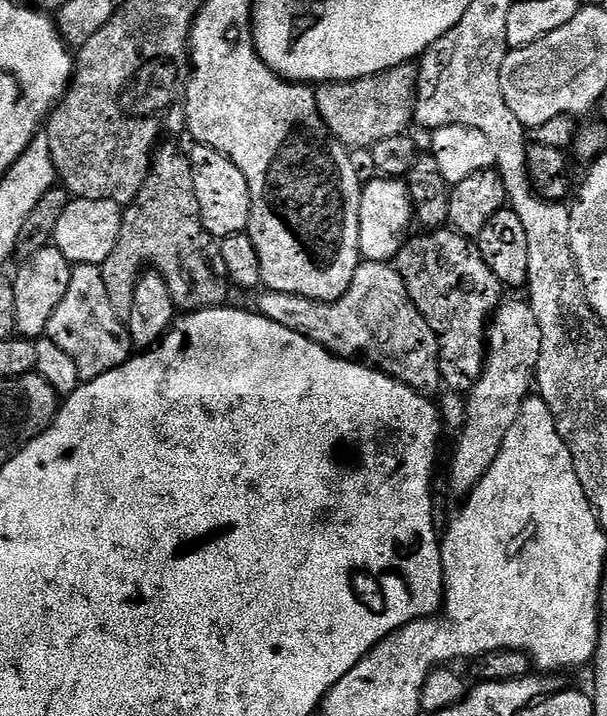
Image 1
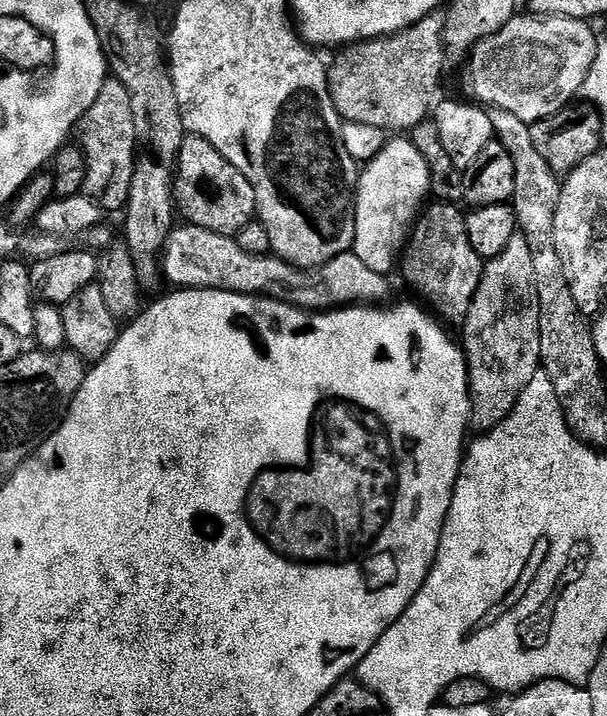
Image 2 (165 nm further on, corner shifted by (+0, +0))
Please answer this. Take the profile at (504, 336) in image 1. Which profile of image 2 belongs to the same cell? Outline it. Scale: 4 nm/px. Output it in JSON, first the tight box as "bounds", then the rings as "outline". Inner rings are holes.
{"bounds":[462,234,541,433],"outline":[[[518,234],[510,246],[487,261],[470,314],[462,325],[462,347],[468,358],[472,390],[473,429],[481,433],[497,428],[512,412],[532,379],[541,371],[540,299],[536,293],[534,254],[528,239]]]}

